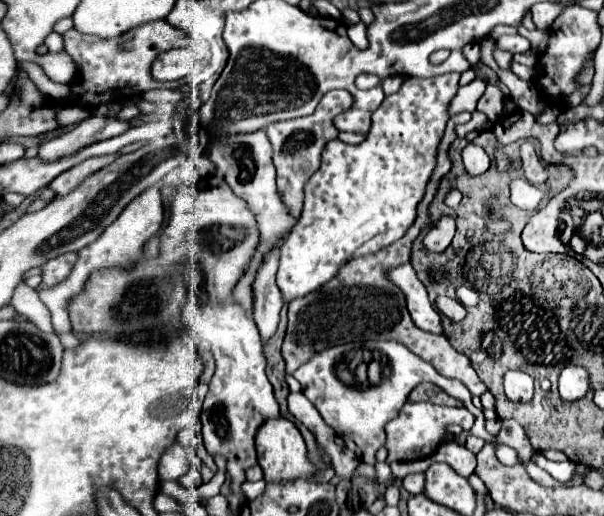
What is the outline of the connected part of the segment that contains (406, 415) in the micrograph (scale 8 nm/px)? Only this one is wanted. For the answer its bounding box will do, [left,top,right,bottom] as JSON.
[387,403,475,463]

